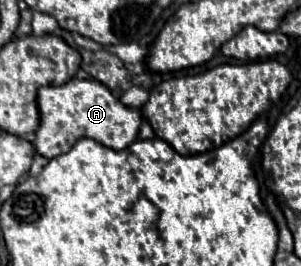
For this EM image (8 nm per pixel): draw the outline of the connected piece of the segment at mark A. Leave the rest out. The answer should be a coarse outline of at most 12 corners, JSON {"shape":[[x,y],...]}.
{"shape":[[72,79],[38,91],[32,145],[48,159],[94,139],[136,141],[140,109],[104,83]]}

